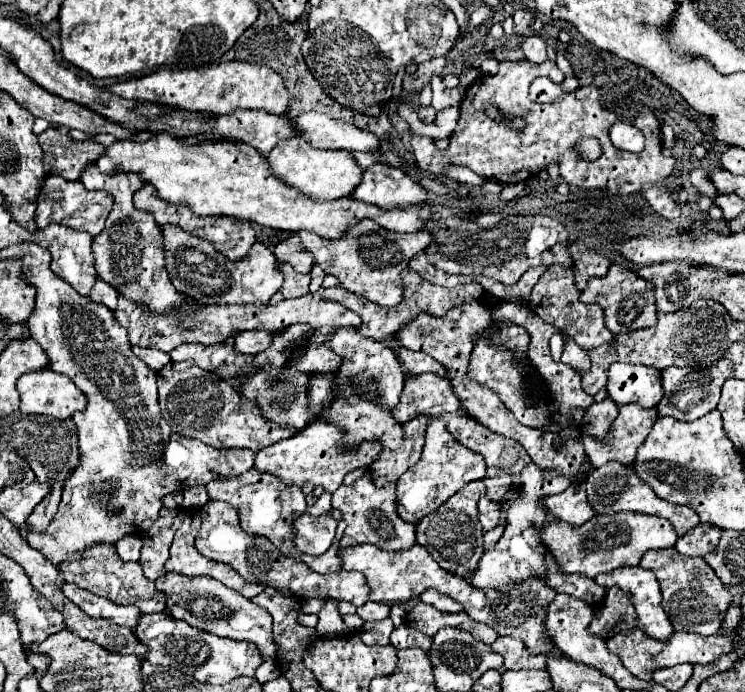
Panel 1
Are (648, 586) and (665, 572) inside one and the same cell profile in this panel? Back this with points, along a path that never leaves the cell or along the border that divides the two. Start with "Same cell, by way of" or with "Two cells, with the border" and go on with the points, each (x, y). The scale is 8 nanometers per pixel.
Two cells, with the border (639, 565), (656, 574), (662, 594), (661, 604), (674, 628), (674, 632)

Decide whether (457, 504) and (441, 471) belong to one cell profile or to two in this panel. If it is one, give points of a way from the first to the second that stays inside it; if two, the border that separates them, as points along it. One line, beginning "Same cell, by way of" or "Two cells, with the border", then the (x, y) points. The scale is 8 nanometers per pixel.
Two cells, with the border (415, 524), (419, 523), (420, 519), (423, 519), (428, 513), (435, 511), (448, 497), (461, 491), (468, 483), (483, 480)

